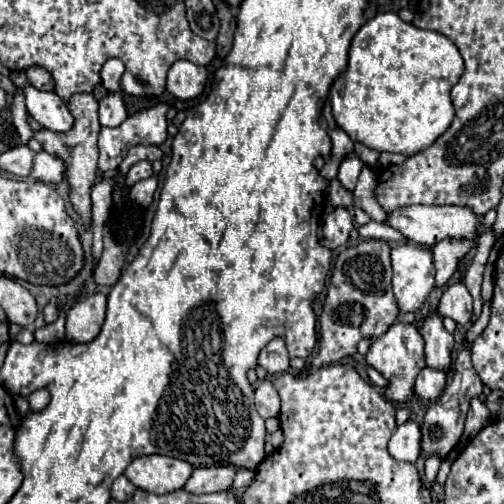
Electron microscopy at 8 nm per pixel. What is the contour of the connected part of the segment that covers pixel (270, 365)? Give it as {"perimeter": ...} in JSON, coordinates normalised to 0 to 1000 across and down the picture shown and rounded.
{"perimeter":[[[560,671],[540,675],[540,679],[516,698],[512,722],[516,722],[536,746],[571,738],[571,734],[575,734],[575,710],[571,710],[571,694],[567,694],[567,687],[563,687],[563,675],[560,675]]]}

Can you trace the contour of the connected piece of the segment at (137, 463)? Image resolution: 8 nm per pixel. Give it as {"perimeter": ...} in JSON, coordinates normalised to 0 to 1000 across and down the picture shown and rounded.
{"perimeter":[[[321,901],[278,905],[258,917],[246,944],[270,964],[302,980],[333,980],[357,972],[381,940],[381,925],[369,913],[349,913]]]}

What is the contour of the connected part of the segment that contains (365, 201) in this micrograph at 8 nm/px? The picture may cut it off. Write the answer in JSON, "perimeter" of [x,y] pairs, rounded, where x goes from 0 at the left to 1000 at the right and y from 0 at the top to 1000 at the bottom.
{"perimeter":[[[722,325],[718,341],[714,341],[714,349],[710,349],[710,361],[706,361],[706,405],[710,405],[738,437],[746,437],[746,440],[754,440],[754,444],[766,444],[770,429],[766,429],[766,421],[754,413],[754,405],[746,401],[746,363],[742,361],[734,329]]]}

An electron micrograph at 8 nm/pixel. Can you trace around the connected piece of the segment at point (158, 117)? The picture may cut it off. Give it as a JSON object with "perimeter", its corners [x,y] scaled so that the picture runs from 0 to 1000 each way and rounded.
{"perimeter":[[[310,206],[302,214],[278,218],[254,230],[230,254],[202,254],[194,274],[198,341],[214,341],[238,329],[254,294],[270,286],[310,286],[317,290],[333,274],[333,242],[329,242],[329,206]]]}

